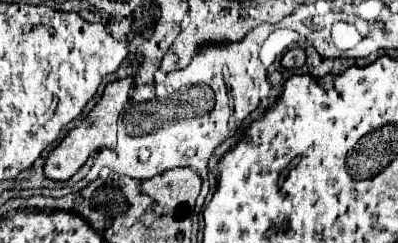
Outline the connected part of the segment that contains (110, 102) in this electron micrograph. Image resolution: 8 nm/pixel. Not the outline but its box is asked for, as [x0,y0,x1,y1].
[45,77,135,181]

